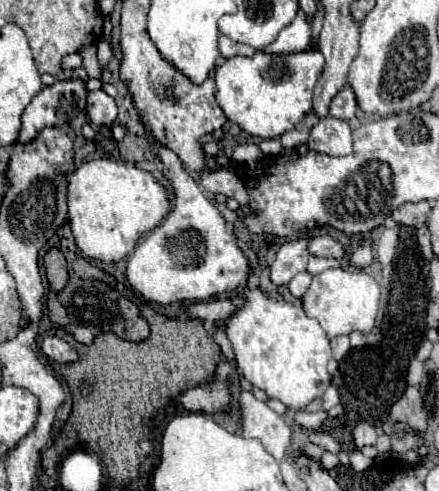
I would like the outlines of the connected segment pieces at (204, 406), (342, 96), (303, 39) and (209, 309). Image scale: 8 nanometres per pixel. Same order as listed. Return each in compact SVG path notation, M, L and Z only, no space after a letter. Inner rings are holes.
M223 360L217 366L217 376L211 382L211 390L205 390L205 386L197 386L183 392L177 400L191 412L223 412L231 404L231 390L227 384L229 374L233 374L233 368L227 360Z
M345 86L331 102L331 116L341 118L341 120L351 120L357 114L357 102L355 102L355 94L351 92L349 86Z
M299 10L297 18L279 32L277 40L271 42L263 52L267 54L295 54L299 50L305 50L311 40L311 24L305 18L305 12Z
M225 298L225 300L213 300L213 302L205 302L205 304L191 304L189 306L189 314L193 318L199 320L213 320L219 324L219 320L231 316L237 310L237 306L233 304L233 300Z

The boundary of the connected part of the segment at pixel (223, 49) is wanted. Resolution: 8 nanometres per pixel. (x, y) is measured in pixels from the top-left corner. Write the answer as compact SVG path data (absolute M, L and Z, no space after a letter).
M219 36L219 52L221 52L223 58L235 58L235 56L251 56L251 54L255 54L257 50L253 50L251 46L233 42L233 40L229 40L227 36Z

